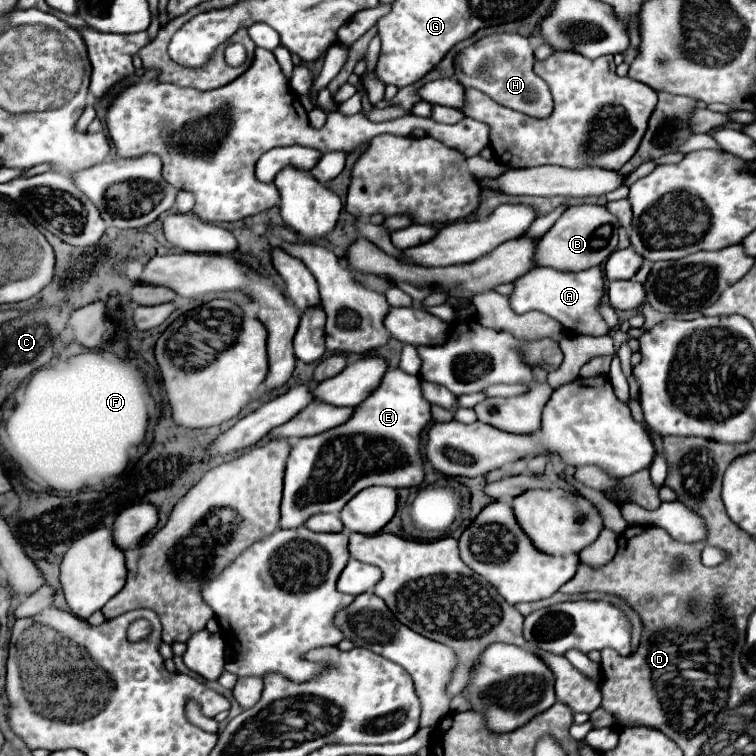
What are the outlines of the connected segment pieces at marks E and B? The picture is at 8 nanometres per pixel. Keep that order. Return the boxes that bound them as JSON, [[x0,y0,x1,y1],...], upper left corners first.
[[282,368,430,528],[534,206,618,272]]

